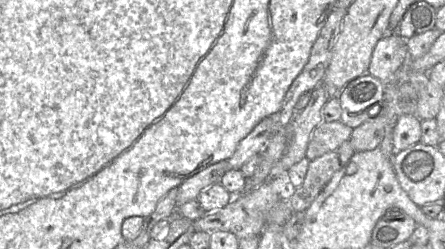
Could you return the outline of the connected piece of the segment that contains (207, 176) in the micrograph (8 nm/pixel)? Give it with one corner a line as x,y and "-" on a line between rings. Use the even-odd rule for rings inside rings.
228,161
212,164
185,180
178,187
177,208
190,200
197,200
198,195
206,188
220,183
222,176
230,170

